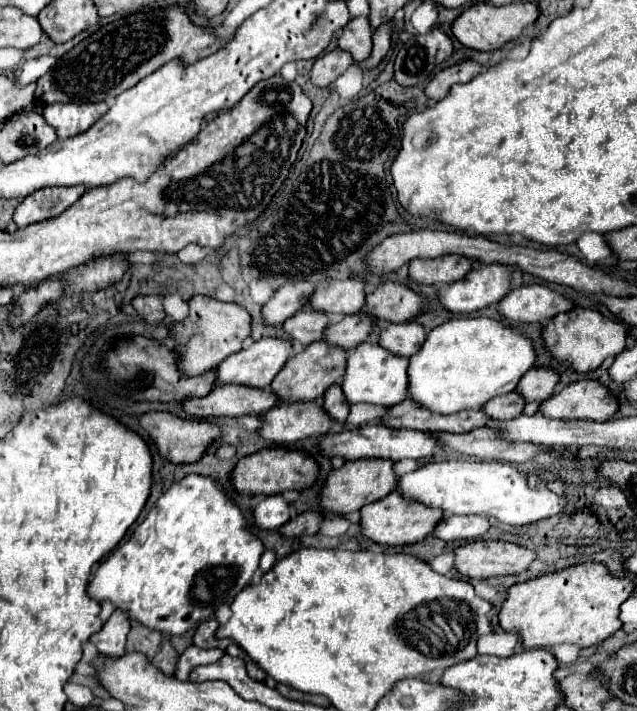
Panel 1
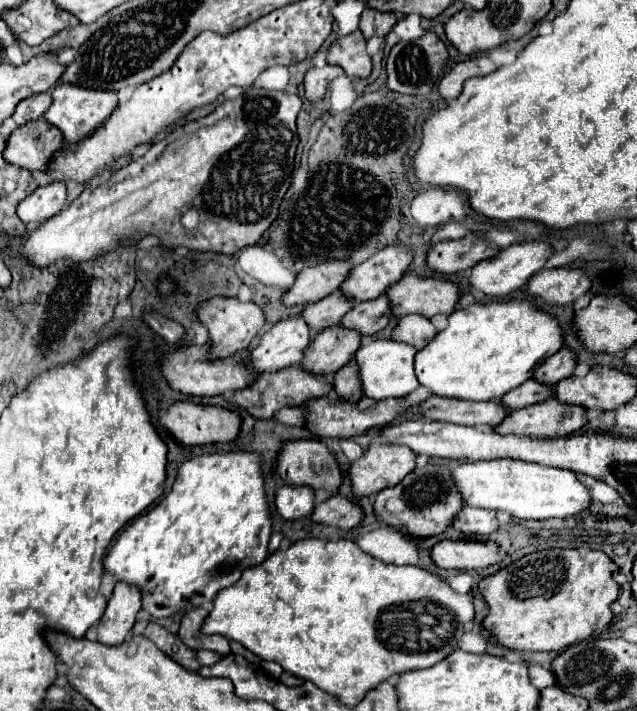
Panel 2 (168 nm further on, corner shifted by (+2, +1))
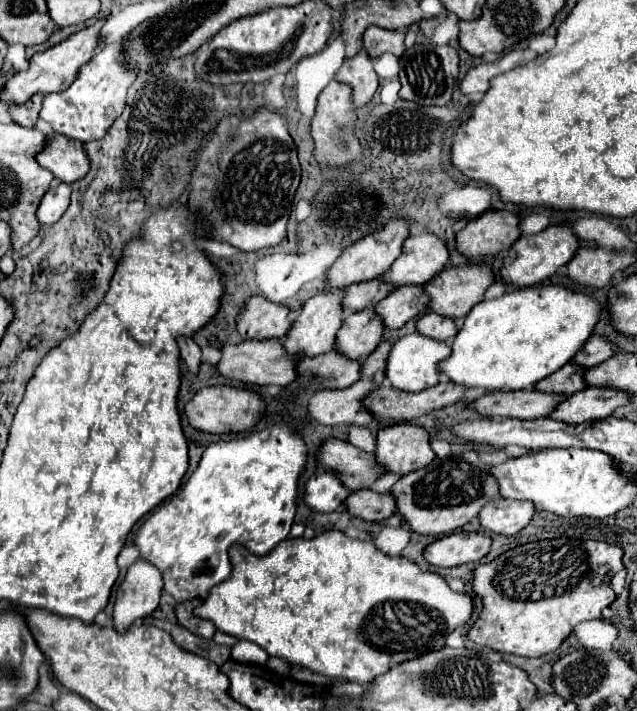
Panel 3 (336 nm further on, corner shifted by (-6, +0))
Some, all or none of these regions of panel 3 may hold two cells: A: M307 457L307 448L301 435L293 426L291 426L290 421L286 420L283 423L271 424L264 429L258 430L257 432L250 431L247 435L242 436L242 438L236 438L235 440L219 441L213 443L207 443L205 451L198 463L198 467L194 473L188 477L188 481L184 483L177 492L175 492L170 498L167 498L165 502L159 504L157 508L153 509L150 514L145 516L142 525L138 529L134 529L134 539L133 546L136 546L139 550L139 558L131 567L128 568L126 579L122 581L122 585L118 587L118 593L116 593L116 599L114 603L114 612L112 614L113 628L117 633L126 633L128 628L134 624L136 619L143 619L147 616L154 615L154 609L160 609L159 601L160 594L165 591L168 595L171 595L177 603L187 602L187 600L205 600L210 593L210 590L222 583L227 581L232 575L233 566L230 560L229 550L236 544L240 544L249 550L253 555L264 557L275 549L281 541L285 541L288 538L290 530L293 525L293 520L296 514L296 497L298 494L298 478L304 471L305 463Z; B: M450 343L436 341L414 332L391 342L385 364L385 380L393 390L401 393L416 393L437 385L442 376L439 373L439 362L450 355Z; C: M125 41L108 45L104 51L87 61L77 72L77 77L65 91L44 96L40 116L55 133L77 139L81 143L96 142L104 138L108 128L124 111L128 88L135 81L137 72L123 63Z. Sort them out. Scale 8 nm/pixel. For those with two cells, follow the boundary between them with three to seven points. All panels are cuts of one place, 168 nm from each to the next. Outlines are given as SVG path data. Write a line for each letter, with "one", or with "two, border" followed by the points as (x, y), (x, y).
A: two, border (139, 558), (149, 562), (160, 574), (163, 590)
B: one
C: one

